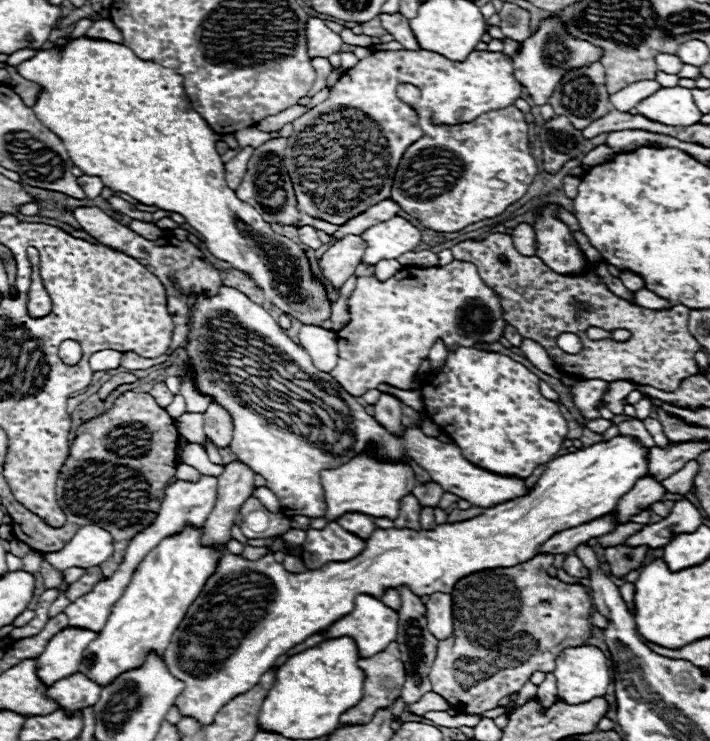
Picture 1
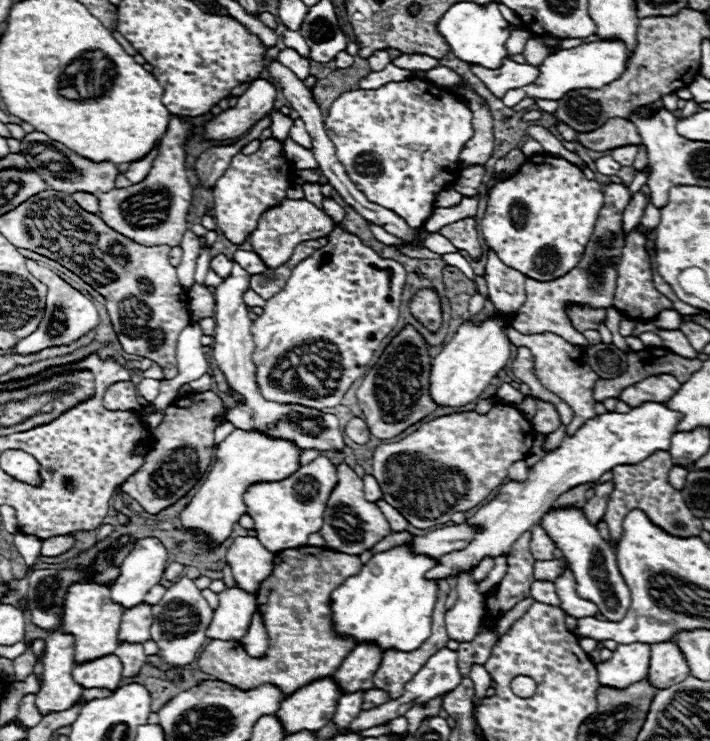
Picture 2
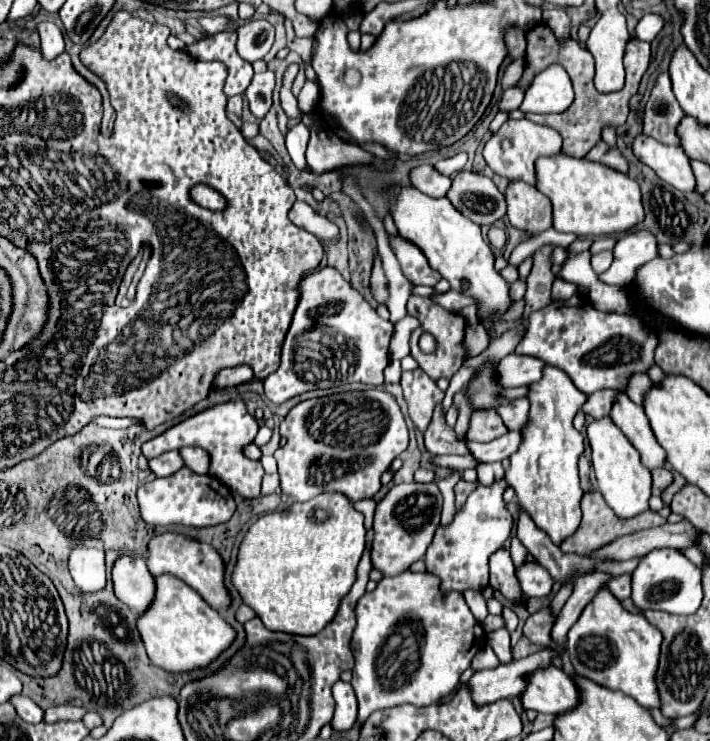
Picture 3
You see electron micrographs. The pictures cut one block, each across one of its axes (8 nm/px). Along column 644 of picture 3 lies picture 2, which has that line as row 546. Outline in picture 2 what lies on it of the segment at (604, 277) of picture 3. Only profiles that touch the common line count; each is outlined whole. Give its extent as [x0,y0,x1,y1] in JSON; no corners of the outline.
[226,536,274,594]

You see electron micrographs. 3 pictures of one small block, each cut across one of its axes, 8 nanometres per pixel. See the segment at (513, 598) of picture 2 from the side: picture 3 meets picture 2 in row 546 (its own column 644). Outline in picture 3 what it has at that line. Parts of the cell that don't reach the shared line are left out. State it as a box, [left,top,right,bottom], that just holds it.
[560,454,666,554]

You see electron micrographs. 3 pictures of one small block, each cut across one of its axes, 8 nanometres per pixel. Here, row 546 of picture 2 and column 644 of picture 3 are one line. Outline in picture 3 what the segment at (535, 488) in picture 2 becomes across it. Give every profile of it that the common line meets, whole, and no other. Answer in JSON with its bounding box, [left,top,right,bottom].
[588,416,652,518]

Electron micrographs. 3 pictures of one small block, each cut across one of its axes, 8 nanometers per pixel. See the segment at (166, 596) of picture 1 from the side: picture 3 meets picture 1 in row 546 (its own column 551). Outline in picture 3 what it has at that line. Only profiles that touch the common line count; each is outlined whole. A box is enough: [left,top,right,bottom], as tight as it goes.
[536,152,644,236]

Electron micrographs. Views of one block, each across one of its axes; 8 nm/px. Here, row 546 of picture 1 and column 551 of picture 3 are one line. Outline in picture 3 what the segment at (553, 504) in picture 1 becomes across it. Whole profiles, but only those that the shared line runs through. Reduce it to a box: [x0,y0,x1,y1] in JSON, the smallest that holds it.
[506,366,586,544]

